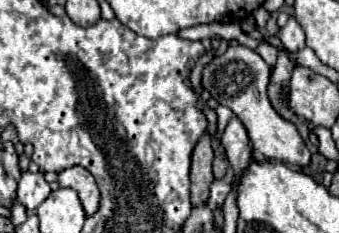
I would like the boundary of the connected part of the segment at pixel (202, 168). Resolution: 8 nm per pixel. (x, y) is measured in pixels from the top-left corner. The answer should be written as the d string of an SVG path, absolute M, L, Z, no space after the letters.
M204 134L204 138L200 138L194 154L192 154L192 168L190 168L190 180L192 180L192 206L204 206L208 202L210 196L210 184L214 182L212 176L212 160L214 160L214 152L210 146L210 136Z

